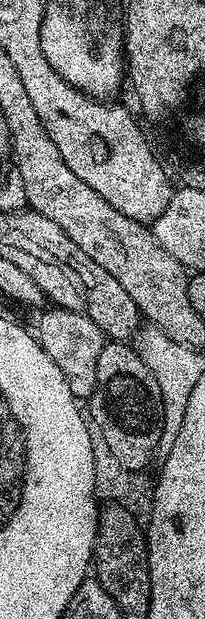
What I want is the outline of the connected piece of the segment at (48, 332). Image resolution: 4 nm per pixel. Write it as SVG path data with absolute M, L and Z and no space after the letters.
M49 307L37 321L35 336L41 342L43 351L51 355L55 367L63 371L67 379L67 387L71 387L71 395L78 399L88 399L95 391L95 371L99 367L99 351L107 344L107 338L87 315L79 315L79 311L67 311Z

